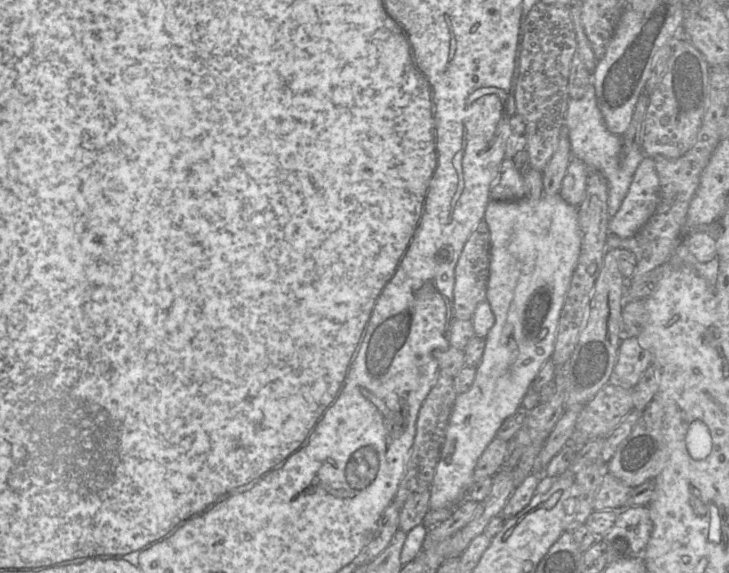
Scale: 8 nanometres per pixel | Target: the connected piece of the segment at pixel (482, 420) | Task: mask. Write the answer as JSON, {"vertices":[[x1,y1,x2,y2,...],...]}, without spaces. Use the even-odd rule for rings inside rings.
{"vertices":[[543,195,539,199,528,199,523,197,516,201,497,201,490,200,487,204,483,216,483,221,486,222,490,232,490,269,488,277,488,289,486,300,490,303,492,312,495,316,495,323,488,332,485,338,485,349,481,361,476,369,476,376,473,384,468,391,463,394,457,394,452,411,449,417,445,438,441,448,440,459,437,463,434,478,430,487,430,502,429,507,432,510,441,508,455,508,467,498,468,490,474,482,474,470,477,462,490,444,497,436,498,429,504,420,515,413,521,406,522,400,537,376,543,364,552,356,555,341,557,338,557,330,561,310,563,308,567,291,570,287,573,272,577,266,580,249,581,249,581,232,578,223,578,207,568,204,559,195]]}

